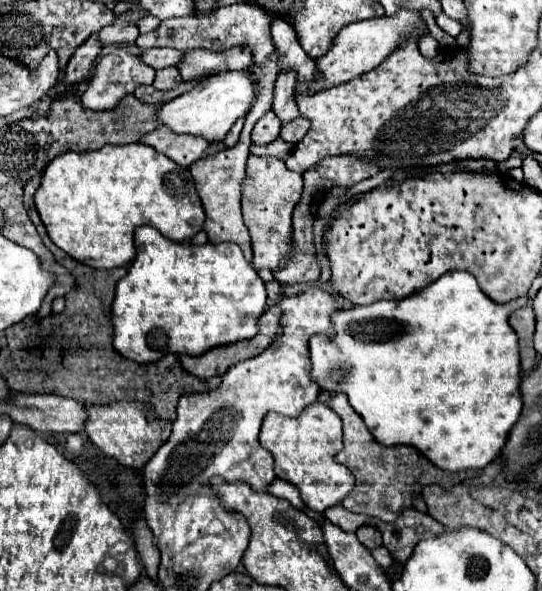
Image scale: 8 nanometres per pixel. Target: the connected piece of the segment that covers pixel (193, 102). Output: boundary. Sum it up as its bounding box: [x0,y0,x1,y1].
[159,69,259,143]

